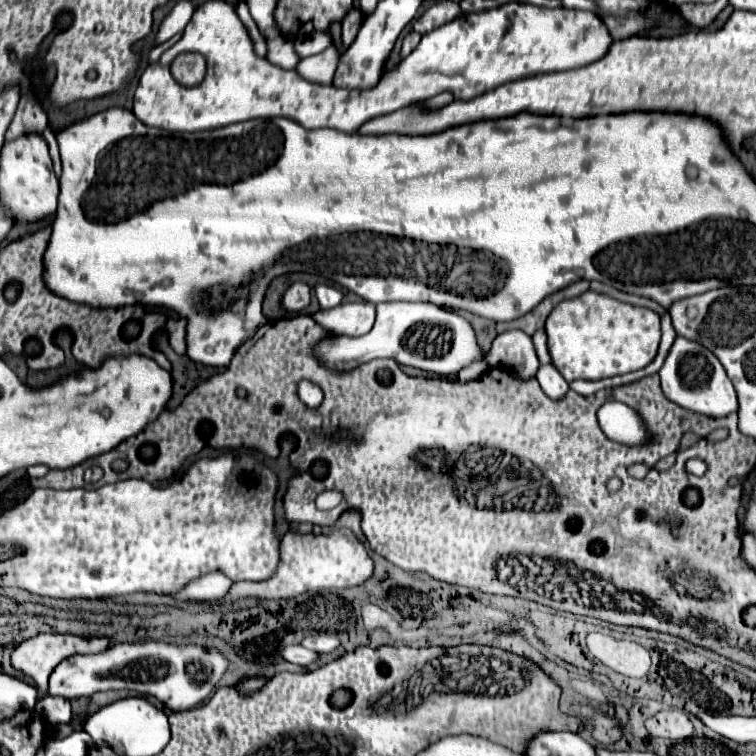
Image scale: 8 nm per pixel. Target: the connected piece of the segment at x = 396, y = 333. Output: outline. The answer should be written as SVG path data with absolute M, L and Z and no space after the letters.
M423 302L377 304L377 320L369 334L361 336L359 340L327 340L317 348L319 358L335 370L351 370L375 358L393 358L397 364L451 376L471 362L483 358L475 340L475 332L463 316Z

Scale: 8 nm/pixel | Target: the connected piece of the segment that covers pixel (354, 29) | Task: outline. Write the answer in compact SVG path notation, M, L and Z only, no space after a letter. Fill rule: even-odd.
M351 8L347 16L343 18L343 46L345 48L349 48L351 42L355 40L359 32L359 24L361 24L361 12L357 8Z

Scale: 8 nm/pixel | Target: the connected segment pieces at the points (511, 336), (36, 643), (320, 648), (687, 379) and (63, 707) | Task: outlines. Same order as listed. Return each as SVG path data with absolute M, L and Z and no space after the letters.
M511 330L511 332L499 334L493 340L491 350L487 352L485 360L487 360L489 368L505 366L515 374L515 378L521 378L521 380L535 378L535 374L539 370L539 358L535 354L533 342L521 330Z
M37 634L25 642L21 642L13 654L11 654L11 666L19 672L23 672L25 676L29 676L31 680L35 680L37 688L45 694L47 692L47 680L49 674L55 670L55 666L59 662L63 662L69 656L75 654L97 654L103 652L107 648L107 638L81 638L81 636L71 636L71 634Z
M317 632L317 634L313 634L313 636L303 640L303 646L307 646L309 650L315 650L319 654L333 652L339 644L341 642L339 642L339 638L335 634L321 634L321 632Z
M677 336L663 368L659 370L661 376L661 388L663 394L693 412L701 412L713 418L719 416L727 416L731 412L737 410L737 396L735 396L735 388L729 380L729 376L725 374L721 362L715 358L715 354L711 354L711 350L707 350L705 346L699 346L699 342L691 342L689 338Z
M45 696L36 703L34 709L42 709L42 716L47 722L71 722L71 703L65 698Z

